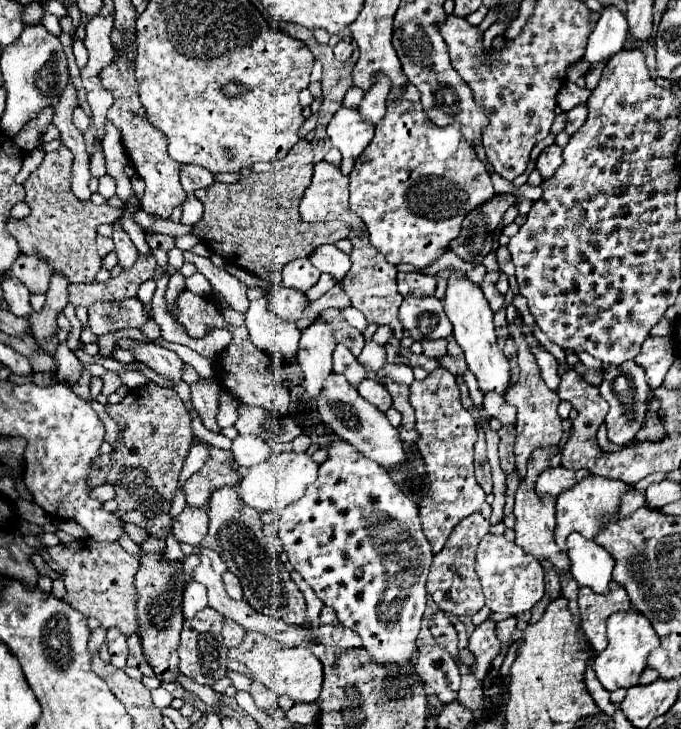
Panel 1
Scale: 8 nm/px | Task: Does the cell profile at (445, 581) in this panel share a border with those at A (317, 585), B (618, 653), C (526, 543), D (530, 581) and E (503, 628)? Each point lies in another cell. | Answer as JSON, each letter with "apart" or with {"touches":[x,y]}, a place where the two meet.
{"A":{"touches":[428,573]},"B":"apart","C":"apart","D":{"touches":[475,568]},"E":"apart"}

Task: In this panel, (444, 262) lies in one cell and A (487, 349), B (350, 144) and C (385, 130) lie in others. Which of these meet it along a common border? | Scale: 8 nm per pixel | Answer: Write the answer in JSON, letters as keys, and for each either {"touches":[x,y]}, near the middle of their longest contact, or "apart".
{"A":{"touches":[457,269]},"B":"apart","C":{"touches":[434,261]}}

